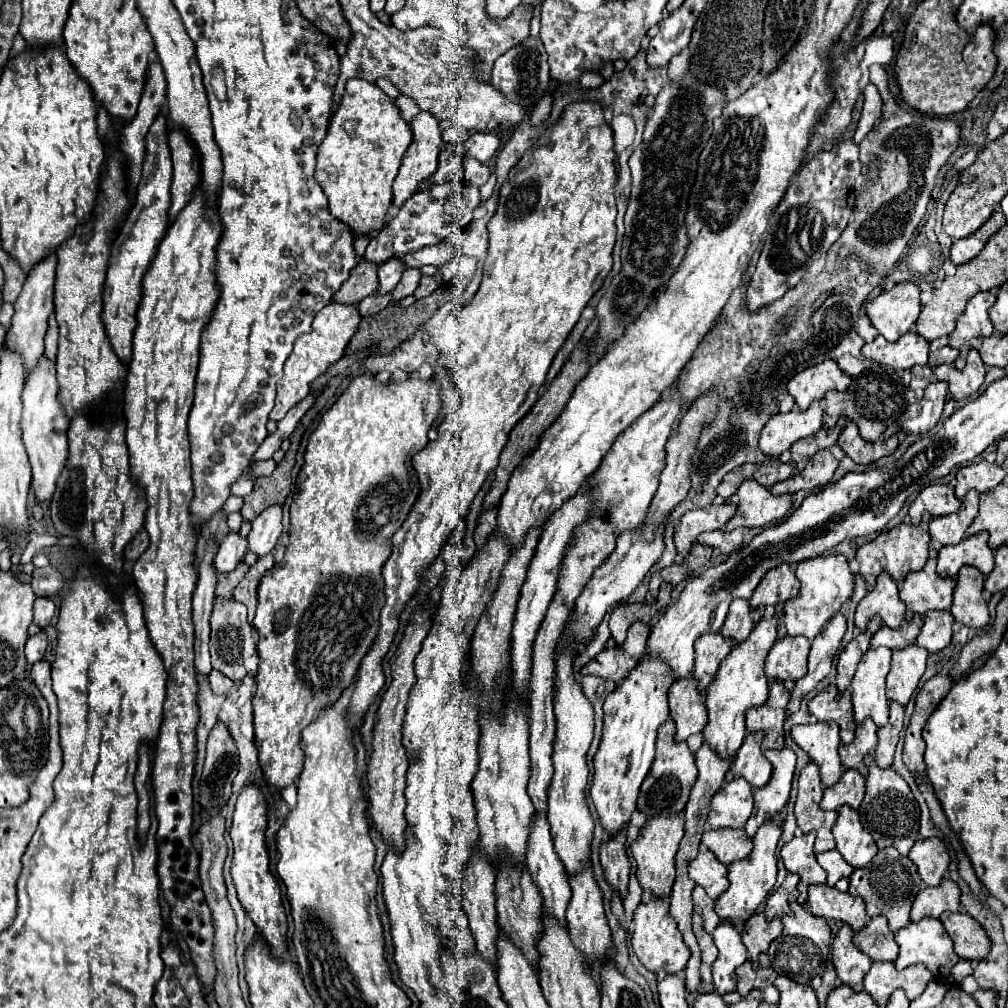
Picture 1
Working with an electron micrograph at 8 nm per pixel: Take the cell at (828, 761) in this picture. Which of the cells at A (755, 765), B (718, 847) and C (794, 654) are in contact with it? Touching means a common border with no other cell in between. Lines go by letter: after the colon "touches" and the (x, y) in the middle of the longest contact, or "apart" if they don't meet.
A: apart
B: apart
C: apart

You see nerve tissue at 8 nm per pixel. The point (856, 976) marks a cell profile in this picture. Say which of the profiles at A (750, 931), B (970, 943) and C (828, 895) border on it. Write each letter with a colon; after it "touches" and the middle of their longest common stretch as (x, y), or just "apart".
A: apart
B: apart
C: touches (849, 926)

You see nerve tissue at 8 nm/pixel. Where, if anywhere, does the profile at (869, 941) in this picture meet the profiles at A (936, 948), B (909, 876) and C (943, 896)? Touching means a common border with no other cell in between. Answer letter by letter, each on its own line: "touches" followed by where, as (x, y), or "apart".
A: touches (898, 946)
B: touches (886, 919)
C: apart

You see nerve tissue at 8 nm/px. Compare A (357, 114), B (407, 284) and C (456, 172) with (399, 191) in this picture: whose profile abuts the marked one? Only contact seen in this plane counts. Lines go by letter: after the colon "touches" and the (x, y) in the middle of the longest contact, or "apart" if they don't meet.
A: touches (400, 162)
B: apart
C: touches (437, 165)

